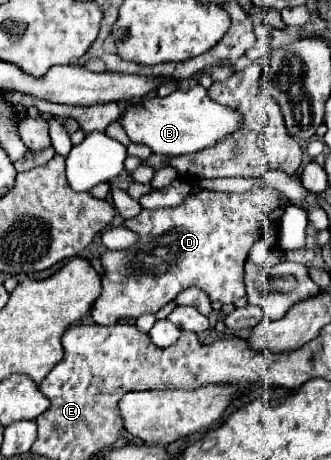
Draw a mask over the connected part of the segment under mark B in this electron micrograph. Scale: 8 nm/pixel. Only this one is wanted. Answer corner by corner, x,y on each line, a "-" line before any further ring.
200,84
192,86
190,90
174,90
166,98
146,96
138,102
130,102
120,116
120,124
128,138
136,144
146,144
152,148
154,154
164,156
178,156
178,154
192,154
196,150
204,150
214,146
224,136
242,128
242,116
226,106
218,106
214,100
208,98
206,88

